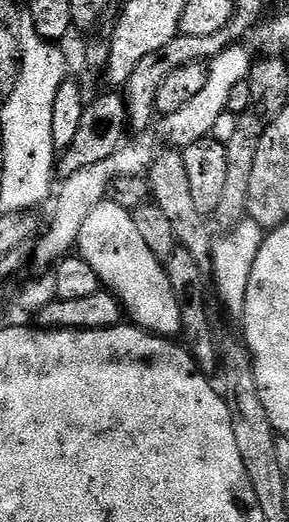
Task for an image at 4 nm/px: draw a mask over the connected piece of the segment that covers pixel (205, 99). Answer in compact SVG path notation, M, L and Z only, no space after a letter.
M246 44L231 45L221 55L211 58L207 65L207 78L205 87L194 99L189 99L181 111L173 111L162 118L163 137L167 140L168 146L174 147L180 151L188 149L197 139L208 136L213 131L213 123L217 121L218 116L227 112L229 103L229 93L237 84L246 82L247 77L251 74L253 56L246 49Z

